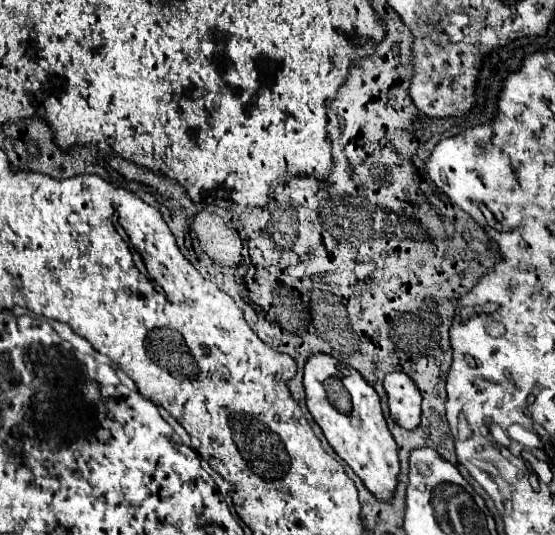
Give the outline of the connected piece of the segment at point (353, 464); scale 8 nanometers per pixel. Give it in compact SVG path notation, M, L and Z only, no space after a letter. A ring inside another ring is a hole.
M314 354L306 362L304 368L304 388L306 388L306 406L310 414L314 416L316 424L322 428L328 444L332 450L354 470L354 474L364 482L368 492L376 500L390 502L392 492L396 490L398 484L398 474L400 474L400 462L398 462L398 450L396 442L386 426L386 420L382 416L380 408L380 398L376 390L354 370L348 366L342 366L336 358L328 354ZM328 378L338 378L344 388L352 396L352 412L350 414L340 414L328 400L324 382Z

